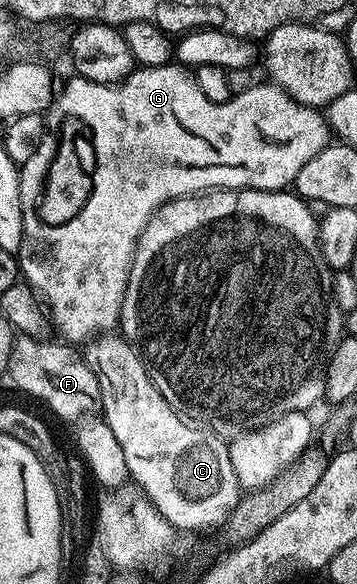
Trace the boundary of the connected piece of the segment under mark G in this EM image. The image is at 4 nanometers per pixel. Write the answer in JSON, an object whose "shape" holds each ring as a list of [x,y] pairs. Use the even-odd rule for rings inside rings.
{"shape":[[[168,63],[161,67],[136,68],[125,81],[118,85],[98,85],[78,75],[72,76],[72,78],[72,81],[64,89],[62,86],[56,102],[48,109],[47,122],[52,130],[56,129],[57,119],[65,119],[65,109],[69,109],[71,113],[79,113],[79,117],[87,117],[87,121],[91,121],[91,129],[95,129],[95,145],[99,149],[99,177],[95,177],[95,197],[91,197],[91,205],[87,205],[87,209],[83,209],[83,213],[79,213],[79,221],[71,221],[71,225],[67,225],[67,229],[41,229],[39,227],[39,223],[41,223],[39,210],[27,213],[24,224],[25,235],[22,236],[22,246],[17,254],[19,268],[26,284],[37,290],[42,300],[49,306],[54,324],[55,321],[59,324],[60,331],[65,335],[64,340],[69,343],[86,342],[89,335],[98,331],[110,330],[118,322],[127,286],[127,276],[133,269],[135,244],[138,243],[147,221],[160,205],[165,205],[168,201],[175,201],[178,197],[190,197],[217,189],[286,190],[294,182],[297,171],[301,171],[301,167],[305,167],[305,163],[309,163],[309,159],[313,159],[313,155],[317,155],[333,141],[332,126],[318,108],[302,105],[290,93],[285,92],[274,83],[266,83],[267,85],[255,83],[252,84],[249,91],[236,93],[225,103],[212,103],[209,99],[205,99],[201,87],[197,87],[194,72],[178,63]]]}

